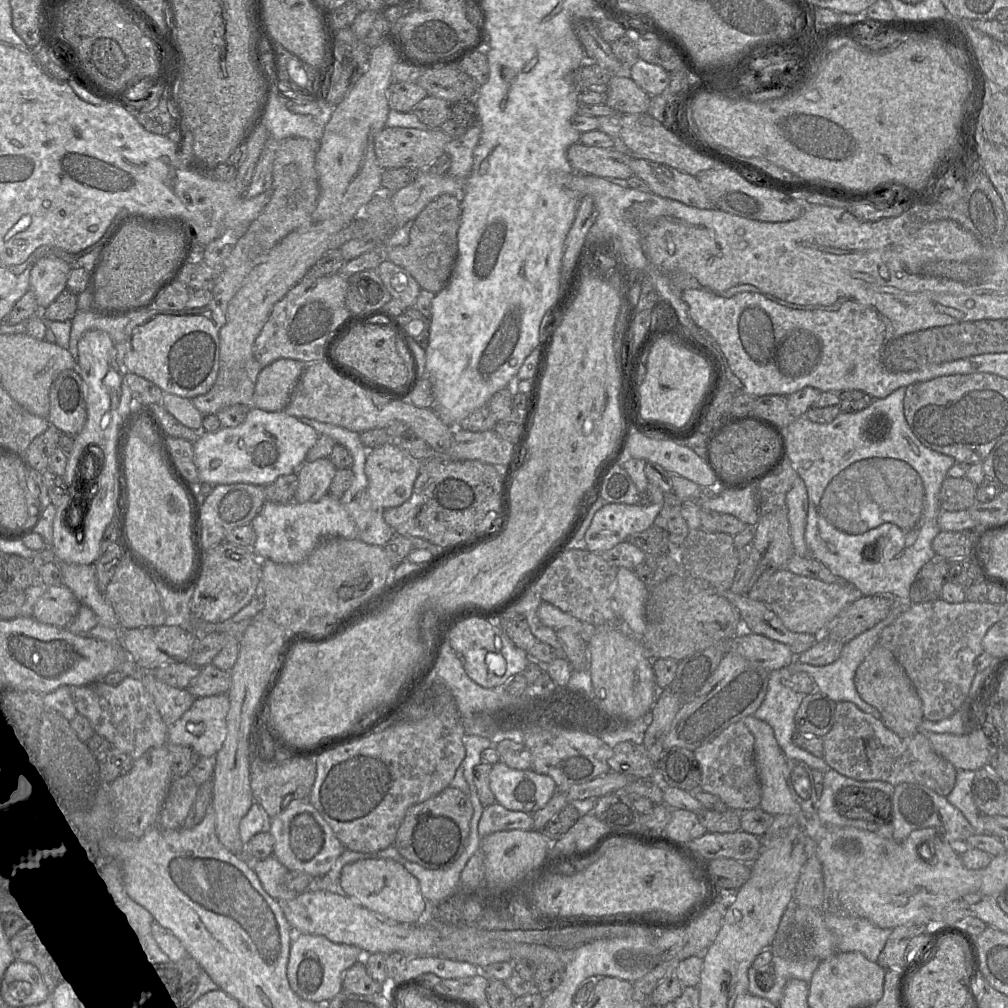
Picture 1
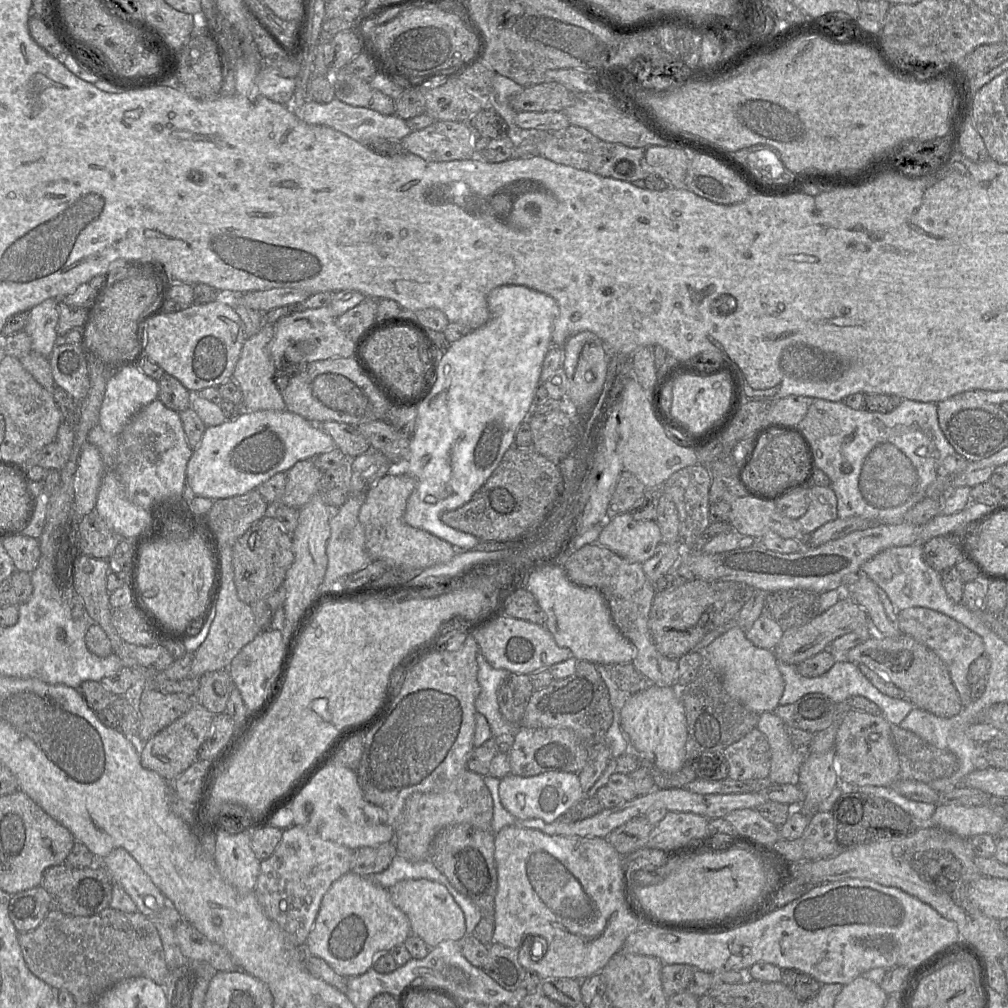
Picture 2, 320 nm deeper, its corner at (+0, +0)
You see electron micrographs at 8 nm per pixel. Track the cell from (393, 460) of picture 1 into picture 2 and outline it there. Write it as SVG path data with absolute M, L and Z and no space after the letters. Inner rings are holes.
M400 469L384 475L368 491L360 508L359 521L365 532L366 551L373 560L383 561L389 567L426 569L446 563L456 555L450 543L405 522L406 505L415 487L415 478Z

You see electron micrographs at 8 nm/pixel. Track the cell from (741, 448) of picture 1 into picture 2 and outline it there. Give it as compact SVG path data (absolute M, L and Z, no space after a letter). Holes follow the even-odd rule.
M773 431L759 442L749 466L743 472L743 481L753 490L775 494L786 485L807 476L812 468L812 457L804 440L795 433Z

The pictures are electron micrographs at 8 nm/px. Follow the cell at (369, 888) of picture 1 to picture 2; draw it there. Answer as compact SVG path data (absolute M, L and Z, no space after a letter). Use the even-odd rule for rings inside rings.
M428 879L402 880L388 891L392 902L408 916L411 933L423 939L428 946L435 947L446 940L460 942L467 935L462 909L439 882Z

